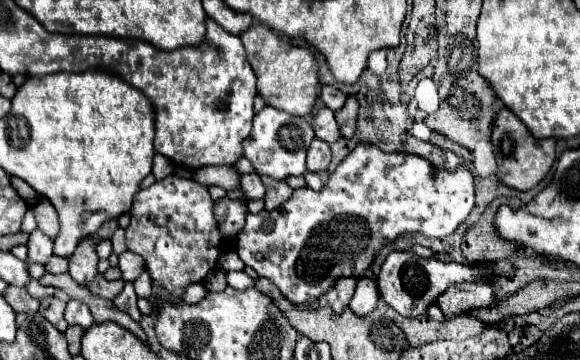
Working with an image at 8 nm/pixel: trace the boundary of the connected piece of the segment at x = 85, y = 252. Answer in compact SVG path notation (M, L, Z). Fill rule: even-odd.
M92 238L82 240L76 250L66 256L68 260L68 272L70 276L80 282L82 286L86 286L88 282L92 282L92 278L96 278L98 274L98 252L96 252L96 242Z

